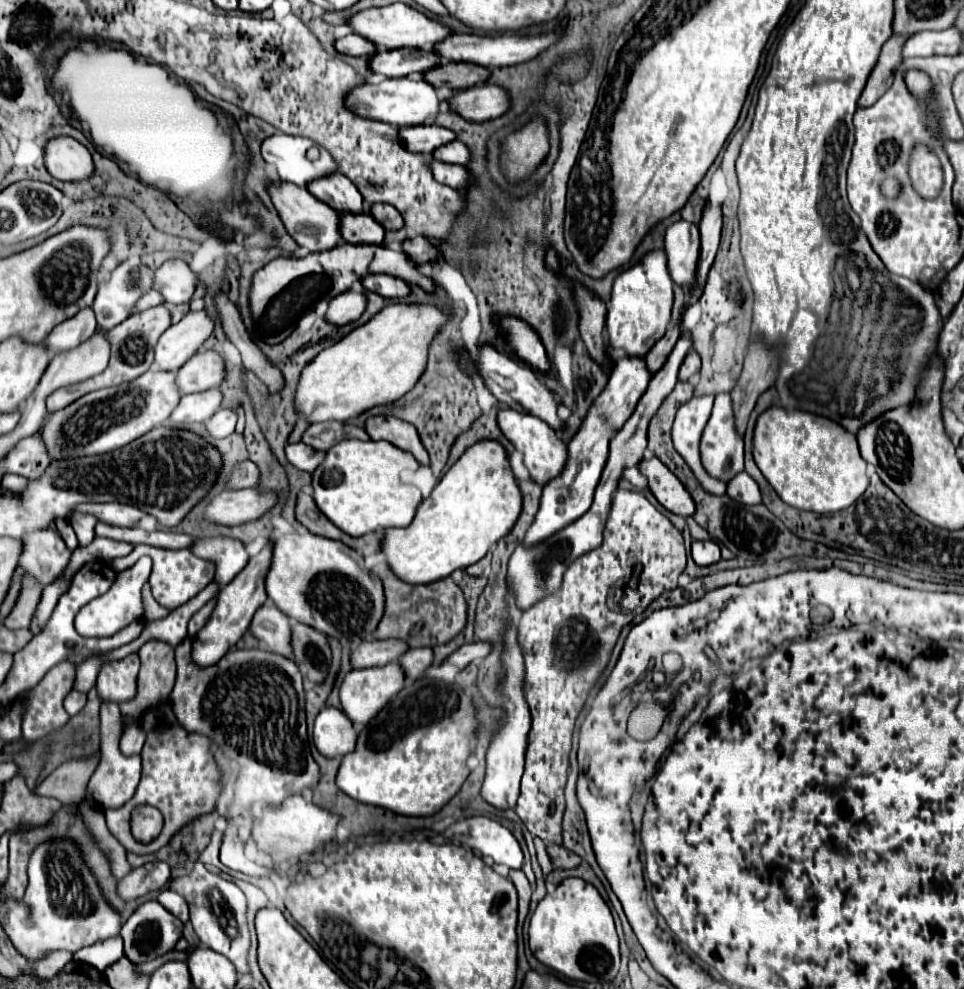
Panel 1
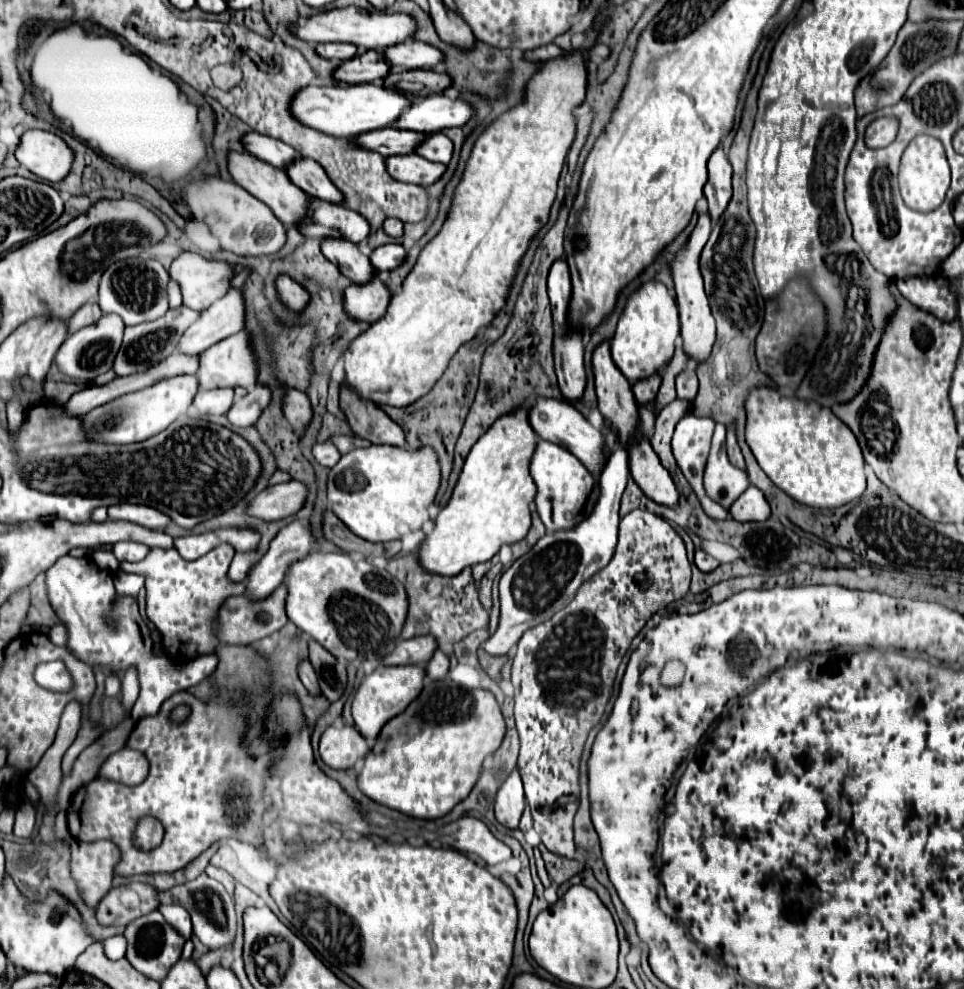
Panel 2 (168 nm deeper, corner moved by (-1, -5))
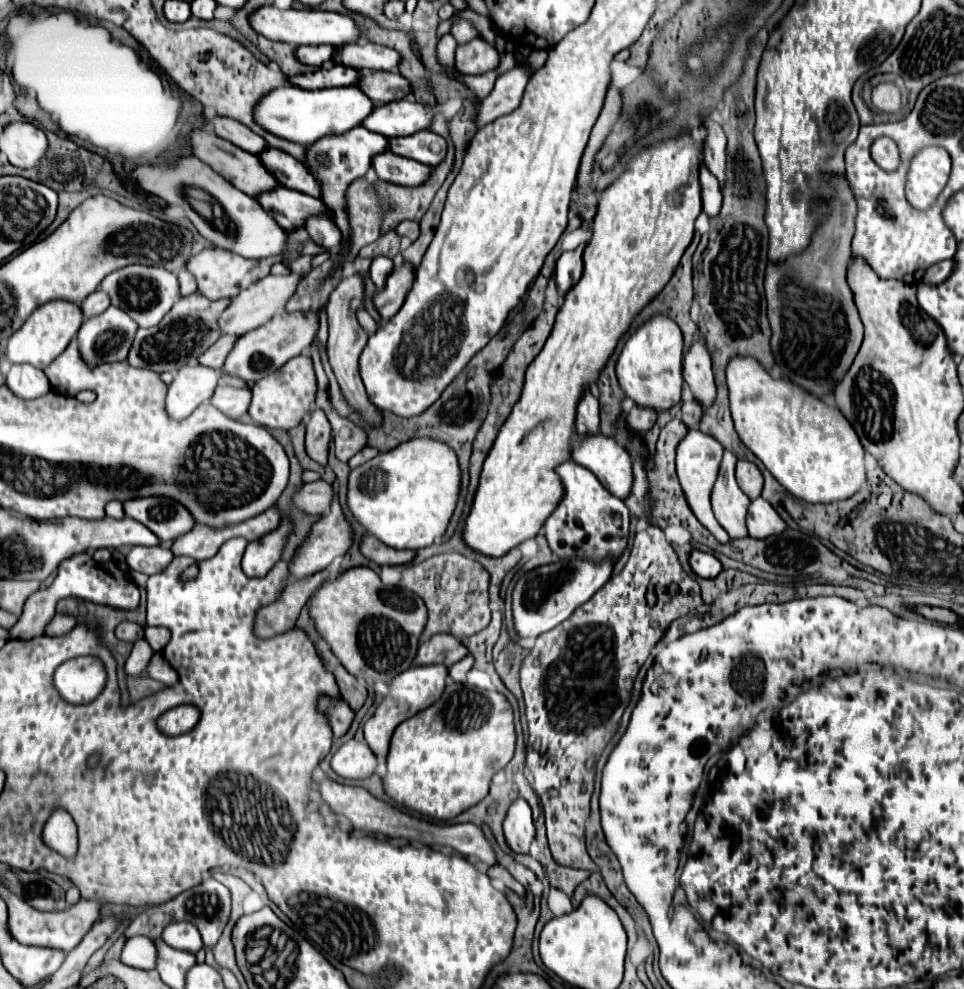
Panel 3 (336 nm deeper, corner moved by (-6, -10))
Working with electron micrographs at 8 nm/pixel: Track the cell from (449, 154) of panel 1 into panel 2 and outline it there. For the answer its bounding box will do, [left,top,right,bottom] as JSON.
[417,133,453,165]

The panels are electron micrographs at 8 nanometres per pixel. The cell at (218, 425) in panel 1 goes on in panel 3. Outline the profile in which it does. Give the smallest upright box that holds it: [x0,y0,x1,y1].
[248,354,316,430]

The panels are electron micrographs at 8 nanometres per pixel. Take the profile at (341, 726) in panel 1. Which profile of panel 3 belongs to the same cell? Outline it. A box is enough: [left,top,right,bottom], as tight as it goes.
[330,738,376,780]

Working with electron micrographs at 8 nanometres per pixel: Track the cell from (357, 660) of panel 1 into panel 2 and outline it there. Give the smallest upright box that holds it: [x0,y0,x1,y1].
[385,635,437,665]

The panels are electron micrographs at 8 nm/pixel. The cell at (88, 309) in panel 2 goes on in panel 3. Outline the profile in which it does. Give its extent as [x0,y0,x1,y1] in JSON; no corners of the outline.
[80,290,110,320]

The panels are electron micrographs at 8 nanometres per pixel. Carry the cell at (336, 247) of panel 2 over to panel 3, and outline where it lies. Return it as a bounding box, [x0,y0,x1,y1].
[308,216,344,252]

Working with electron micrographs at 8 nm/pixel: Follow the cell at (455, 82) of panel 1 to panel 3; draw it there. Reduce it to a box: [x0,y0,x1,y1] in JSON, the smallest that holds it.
[360,72,410,104]

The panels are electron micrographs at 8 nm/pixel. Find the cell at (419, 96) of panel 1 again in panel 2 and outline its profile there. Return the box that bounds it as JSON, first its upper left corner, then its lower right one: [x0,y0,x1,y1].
[293,81,411,137]

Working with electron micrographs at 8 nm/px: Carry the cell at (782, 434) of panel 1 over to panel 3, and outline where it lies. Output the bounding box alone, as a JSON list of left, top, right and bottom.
[726,358,866,504]

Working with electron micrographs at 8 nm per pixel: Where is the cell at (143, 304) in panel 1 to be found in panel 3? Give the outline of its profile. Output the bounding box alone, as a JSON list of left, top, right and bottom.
[178,270,196,296]

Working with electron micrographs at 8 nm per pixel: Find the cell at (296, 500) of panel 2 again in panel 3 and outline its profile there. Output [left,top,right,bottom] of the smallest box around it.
[292,480,332,516]

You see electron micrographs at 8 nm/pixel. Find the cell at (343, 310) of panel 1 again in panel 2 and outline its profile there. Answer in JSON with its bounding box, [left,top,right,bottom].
[345,275,391,323]

